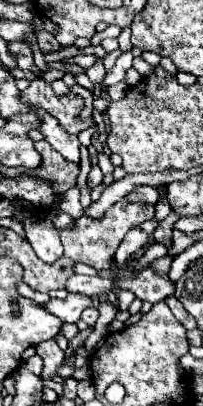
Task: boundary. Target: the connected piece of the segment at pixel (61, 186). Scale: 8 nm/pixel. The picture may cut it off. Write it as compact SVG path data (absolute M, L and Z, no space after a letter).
M35 142L35 150L41 154L43 166L39 170L33 170L31 176L51 182L55 194L63 194L75 186L79 166L75 166L73 162L67 162L57 150L51 148L49 142Z

